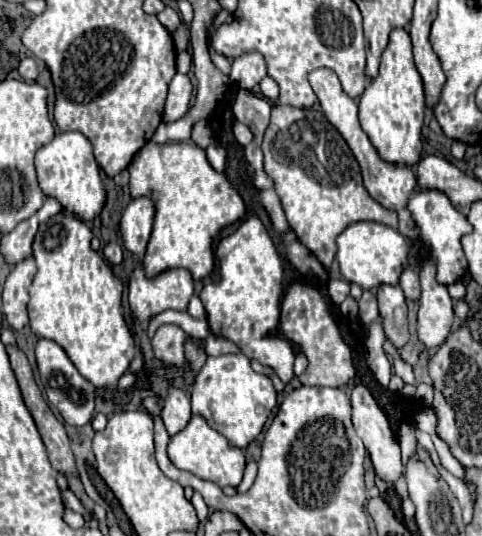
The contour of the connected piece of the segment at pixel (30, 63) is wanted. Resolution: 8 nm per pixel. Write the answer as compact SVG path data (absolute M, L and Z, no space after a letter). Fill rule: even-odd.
M23 58L17 70L19 70L21 78L25 78L25 80L35 80L39 76L39 70L37 70L37 64L33 58Z

